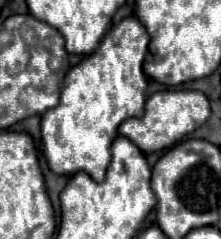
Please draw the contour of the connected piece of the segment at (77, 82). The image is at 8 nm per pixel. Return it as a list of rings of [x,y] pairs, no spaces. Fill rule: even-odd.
[[[128,16],[108,30],[94,54],[66,74],[60,104],[42,116],[44,156],[54,174],[86,172],[96,182],[104,180],[110,166],[110,144],[118,136],[118,126],[126,118],[144,114],[148,80],[143,62],[148,42],[146,28],[134,16]]]

